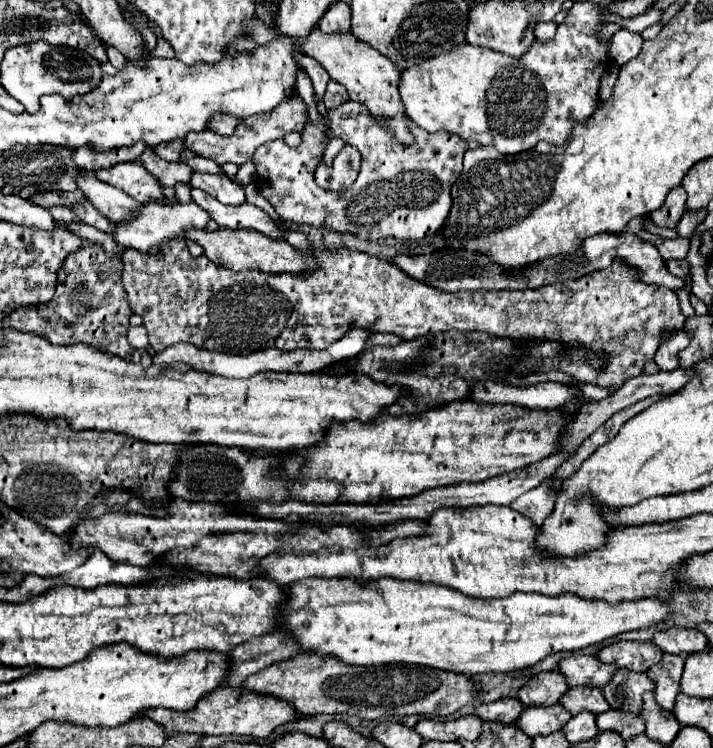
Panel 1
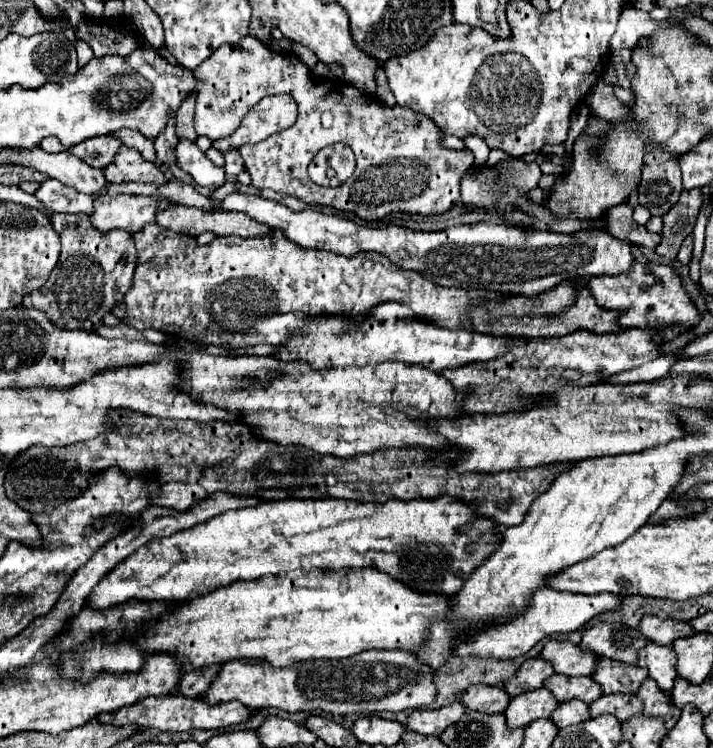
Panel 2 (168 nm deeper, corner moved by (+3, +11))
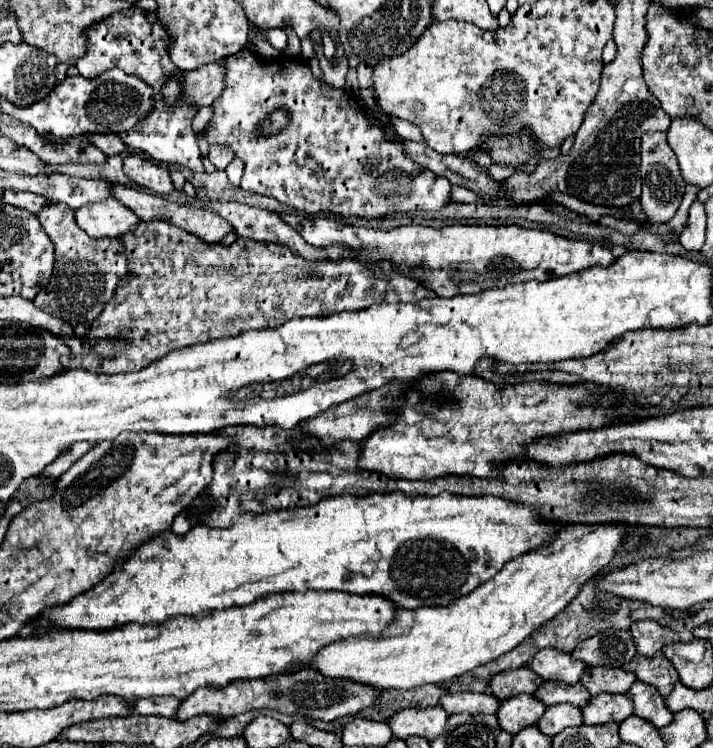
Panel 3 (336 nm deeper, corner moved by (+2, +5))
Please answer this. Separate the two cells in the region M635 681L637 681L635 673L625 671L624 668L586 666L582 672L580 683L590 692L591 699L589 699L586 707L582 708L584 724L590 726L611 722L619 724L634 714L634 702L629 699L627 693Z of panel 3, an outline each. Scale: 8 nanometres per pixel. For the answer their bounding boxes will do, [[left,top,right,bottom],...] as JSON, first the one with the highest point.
[[580,667,637,697],[582,693,634,725]]

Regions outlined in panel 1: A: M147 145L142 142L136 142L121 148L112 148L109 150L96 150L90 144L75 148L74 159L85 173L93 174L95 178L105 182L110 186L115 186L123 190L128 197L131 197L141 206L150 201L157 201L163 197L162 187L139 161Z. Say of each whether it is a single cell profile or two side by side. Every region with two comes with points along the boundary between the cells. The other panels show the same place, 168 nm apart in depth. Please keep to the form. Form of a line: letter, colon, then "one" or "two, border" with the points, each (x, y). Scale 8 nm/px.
A: two, border (138, 161), (116, 163), (112, 167), (101, 168), (92, 173)

